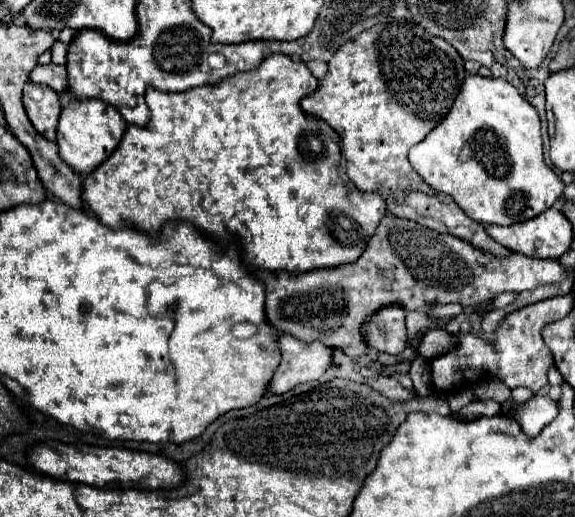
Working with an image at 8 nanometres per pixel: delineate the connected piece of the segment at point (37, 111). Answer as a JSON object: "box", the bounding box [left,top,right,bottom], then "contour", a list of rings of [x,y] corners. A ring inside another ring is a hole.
{"box":[23,84,61,142],"contour":[[[29,84],[25,94],[23,94],[23,104],[25,104],[27,116],[33,122],[35,130],[41,136],[45,136],[47,140],[55,142],[57,122],[59,122],[59,114],[61,114],[61,104],[59,104],[57,92],[53,92],[49,86],[33,86],[33,84]],[[33,88],[41,90],[39,100],[33,100],[29,96],[29,90],[33,90]]]}

